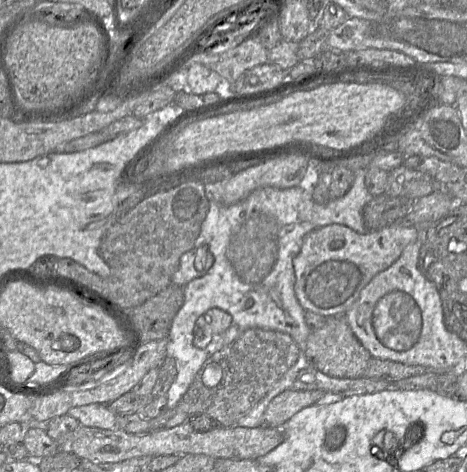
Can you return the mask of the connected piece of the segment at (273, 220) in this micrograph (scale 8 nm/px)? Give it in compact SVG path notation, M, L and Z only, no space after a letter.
M365 170L354 171L354 181L347 193L325 204L315 202L300 186L259 188L230 206L209 202L195 246L207 247L214 256L214 263L205 275L183 287L184 303L170 327L167 356L175 361L177 374L166 394L168 409L174 410L174 415L164 428L173 428L188 420L189 416L176 408L195 374L210 356L235 341L247 329L260 328L290 335L297 345L298 357L266 396L235 423L236 426L261 426L269 403L278 394L291 389L298 373L309 367L305 351L310 330L305 323L305 310L294 291L293 260L299 254L306 234L317 228L338 224L359 234L367 233L363 210L373 196L365 186Z

